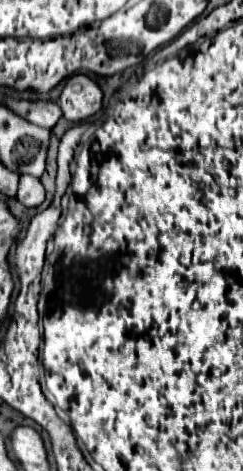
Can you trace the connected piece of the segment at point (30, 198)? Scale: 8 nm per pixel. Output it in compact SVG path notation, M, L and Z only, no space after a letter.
M19 178L17 200L27 208L37 208L45 200L45 190L39 178Z

